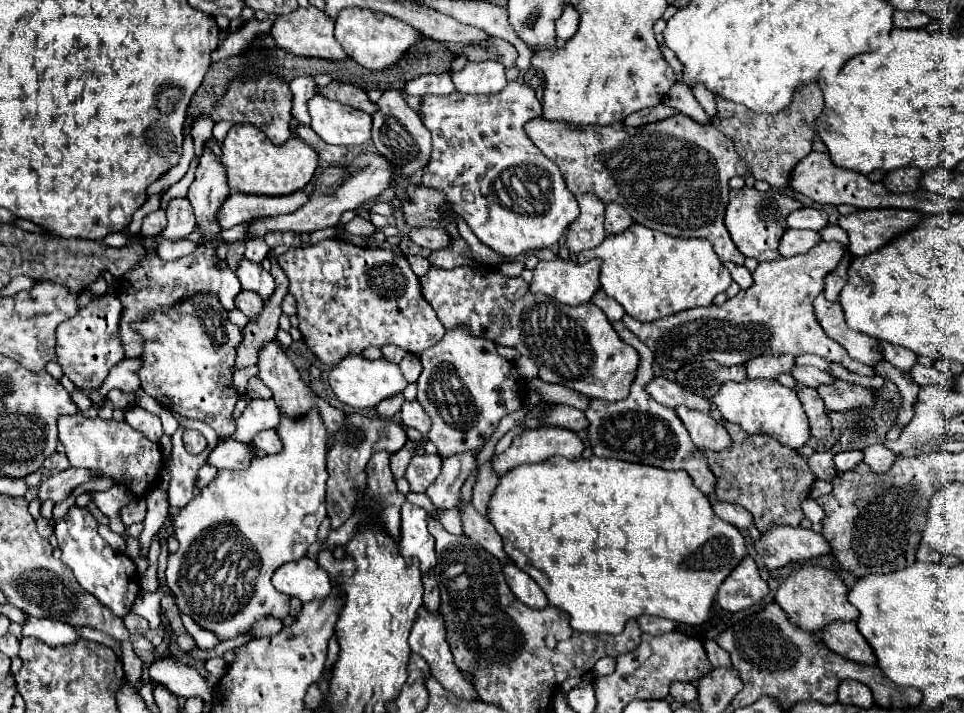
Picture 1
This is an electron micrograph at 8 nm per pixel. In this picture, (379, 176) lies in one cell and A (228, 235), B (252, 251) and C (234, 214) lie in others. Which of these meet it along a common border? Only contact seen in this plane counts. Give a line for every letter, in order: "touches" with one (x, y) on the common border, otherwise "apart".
A: touches (248, 227)
B: touches (255, 235)
C: touches (284, 213)

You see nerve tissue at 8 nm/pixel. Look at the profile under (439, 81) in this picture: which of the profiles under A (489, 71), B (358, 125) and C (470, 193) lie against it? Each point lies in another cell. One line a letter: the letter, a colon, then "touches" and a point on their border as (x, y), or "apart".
A: touches (451, 81)
B: apart
C: touches (439, 95)

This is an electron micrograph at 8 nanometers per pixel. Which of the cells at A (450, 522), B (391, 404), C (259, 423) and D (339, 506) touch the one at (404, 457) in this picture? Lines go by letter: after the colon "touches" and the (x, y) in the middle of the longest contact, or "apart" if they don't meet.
A: apart
B: apart
C: apart
D: touches (400, 447)

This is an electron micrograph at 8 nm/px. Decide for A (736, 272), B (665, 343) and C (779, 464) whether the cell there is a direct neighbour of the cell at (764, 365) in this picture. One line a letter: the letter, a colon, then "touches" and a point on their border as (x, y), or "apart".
A: apart
B: touches (770, 354)
C: apart

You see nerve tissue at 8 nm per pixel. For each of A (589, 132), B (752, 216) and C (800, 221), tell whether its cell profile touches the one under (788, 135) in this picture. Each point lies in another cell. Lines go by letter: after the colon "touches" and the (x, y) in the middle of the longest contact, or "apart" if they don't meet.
A: touches (733, 145)
B: touches (779, 189)
C: apart

